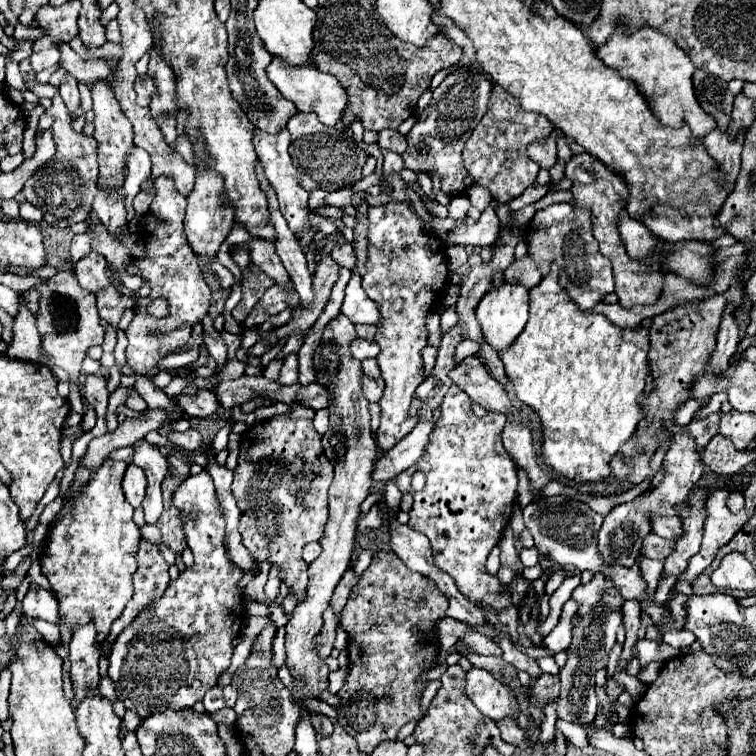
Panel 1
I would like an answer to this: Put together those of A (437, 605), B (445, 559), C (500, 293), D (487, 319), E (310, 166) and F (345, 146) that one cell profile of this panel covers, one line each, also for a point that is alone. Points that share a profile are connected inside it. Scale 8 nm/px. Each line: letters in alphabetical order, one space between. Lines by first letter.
A
B
C D
E F

